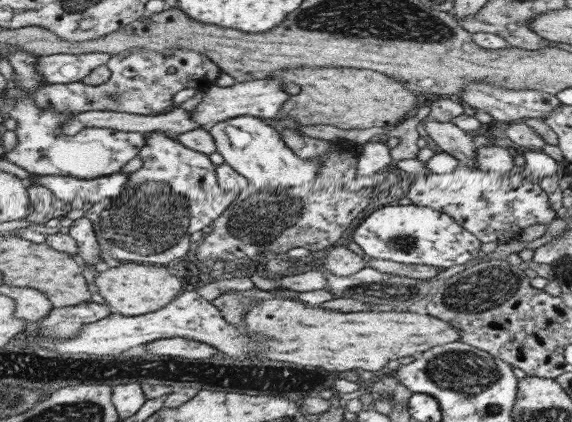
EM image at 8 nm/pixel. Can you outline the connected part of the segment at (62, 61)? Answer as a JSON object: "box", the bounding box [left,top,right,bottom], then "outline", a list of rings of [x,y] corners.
{"box":[36,53,111,84],"outline":[[[63,53],[40,56],[36,62],[36,71],[47,84],[75,83],[84,79],[93,69],[108,64],[111,57],[110,53]]]}

